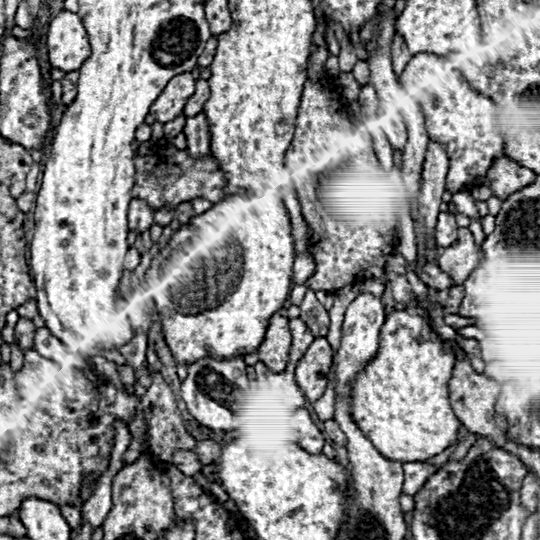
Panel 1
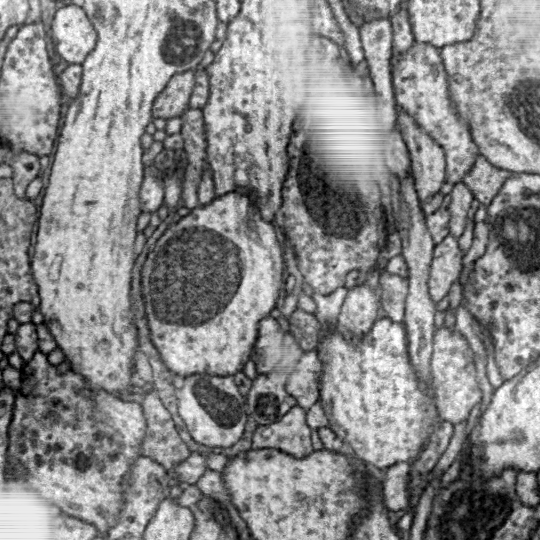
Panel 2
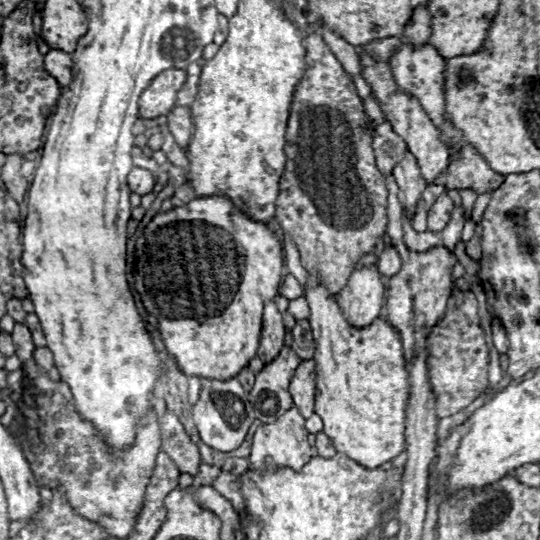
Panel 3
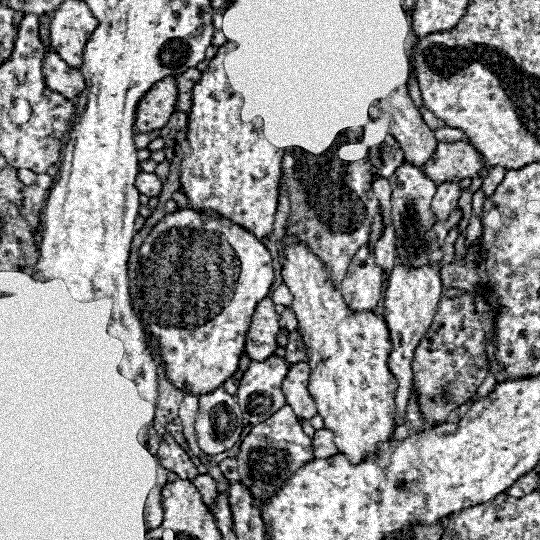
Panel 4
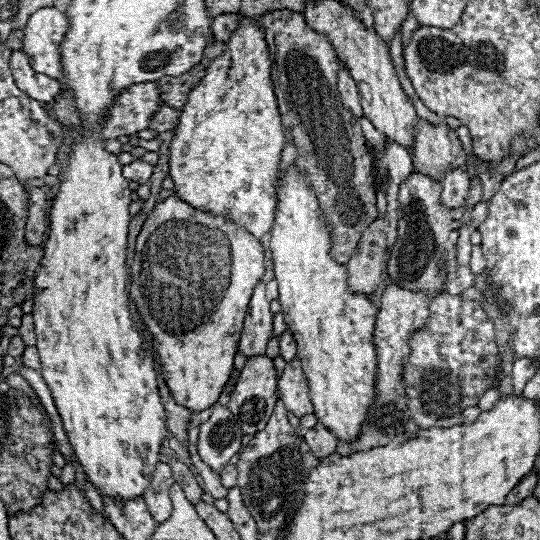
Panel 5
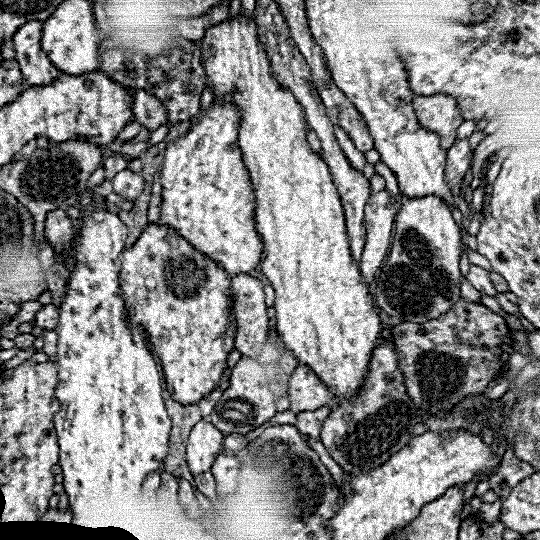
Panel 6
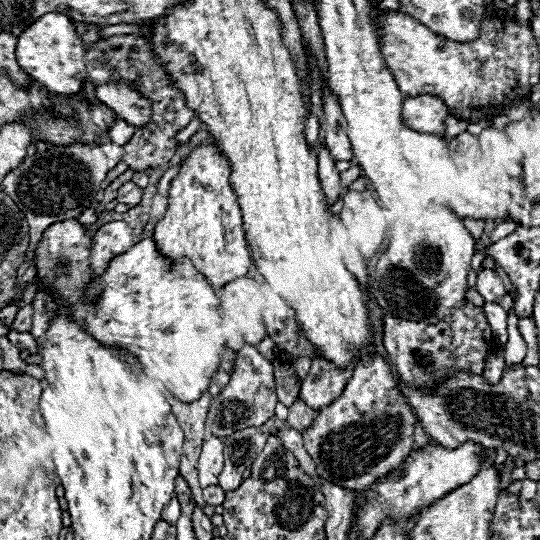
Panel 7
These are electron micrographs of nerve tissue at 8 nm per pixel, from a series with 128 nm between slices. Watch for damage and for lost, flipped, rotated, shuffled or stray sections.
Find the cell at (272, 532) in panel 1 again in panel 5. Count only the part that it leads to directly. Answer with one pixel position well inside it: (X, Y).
(353, 510)

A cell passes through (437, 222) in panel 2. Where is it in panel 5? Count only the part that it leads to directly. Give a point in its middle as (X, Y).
(457, 187)

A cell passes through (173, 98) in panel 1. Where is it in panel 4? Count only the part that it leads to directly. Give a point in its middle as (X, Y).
(156, 108)

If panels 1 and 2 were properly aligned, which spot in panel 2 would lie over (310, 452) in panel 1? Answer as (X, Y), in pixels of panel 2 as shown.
(303, 457)

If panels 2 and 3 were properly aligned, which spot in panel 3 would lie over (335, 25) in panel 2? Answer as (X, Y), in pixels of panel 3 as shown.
(339, 36)

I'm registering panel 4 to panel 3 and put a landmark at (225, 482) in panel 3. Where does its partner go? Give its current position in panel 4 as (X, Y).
(218, 482)

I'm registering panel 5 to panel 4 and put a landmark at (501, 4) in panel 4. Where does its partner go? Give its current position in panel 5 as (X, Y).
(497, 7)

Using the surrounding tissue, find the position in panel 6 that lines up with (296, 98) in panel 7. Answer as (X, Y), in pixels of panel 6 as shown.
(297, 99)

